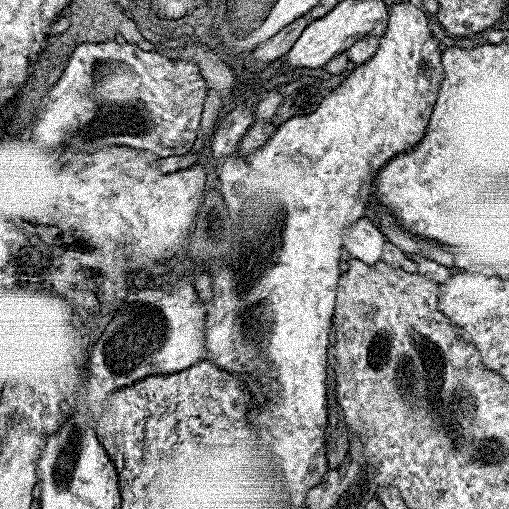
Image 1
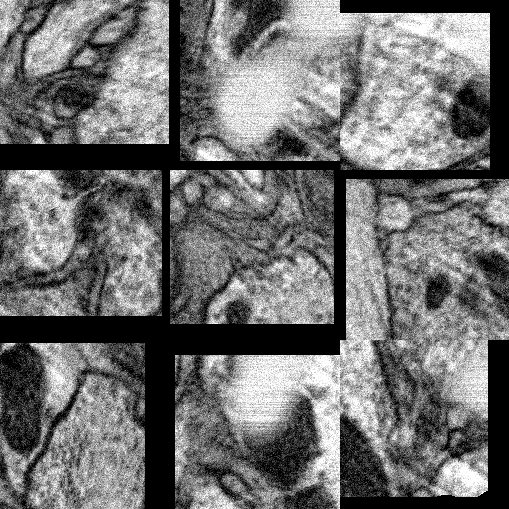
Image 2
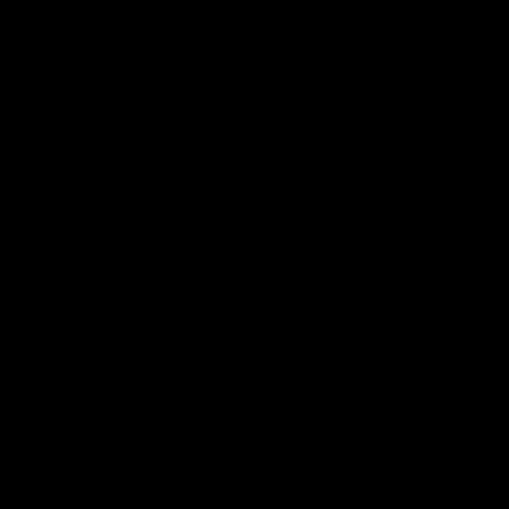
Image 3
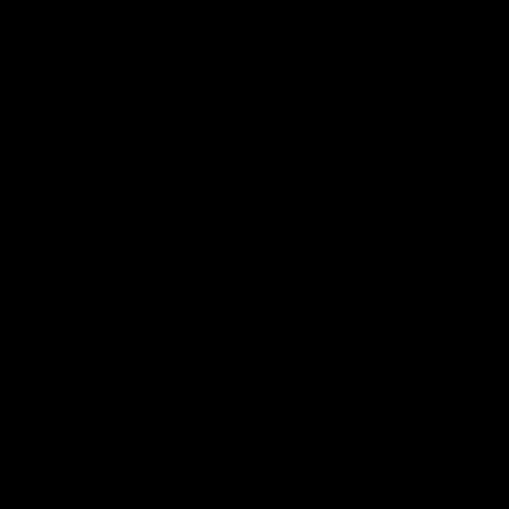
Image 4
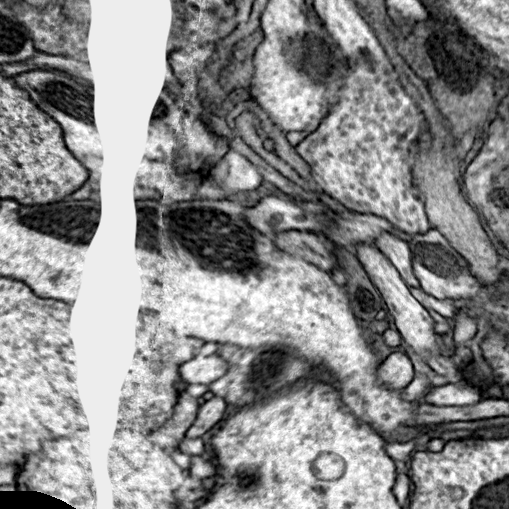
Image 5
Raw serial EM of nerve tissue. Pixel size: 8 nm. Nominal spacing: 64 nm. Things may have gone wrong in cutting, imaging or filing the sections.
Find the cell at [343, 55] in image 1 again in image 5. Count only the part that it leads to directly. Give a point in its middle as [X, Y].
[389, 338]

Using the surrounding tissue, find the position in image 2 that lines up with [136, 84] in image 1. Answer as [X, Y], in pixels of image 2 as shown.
[273, 305]

